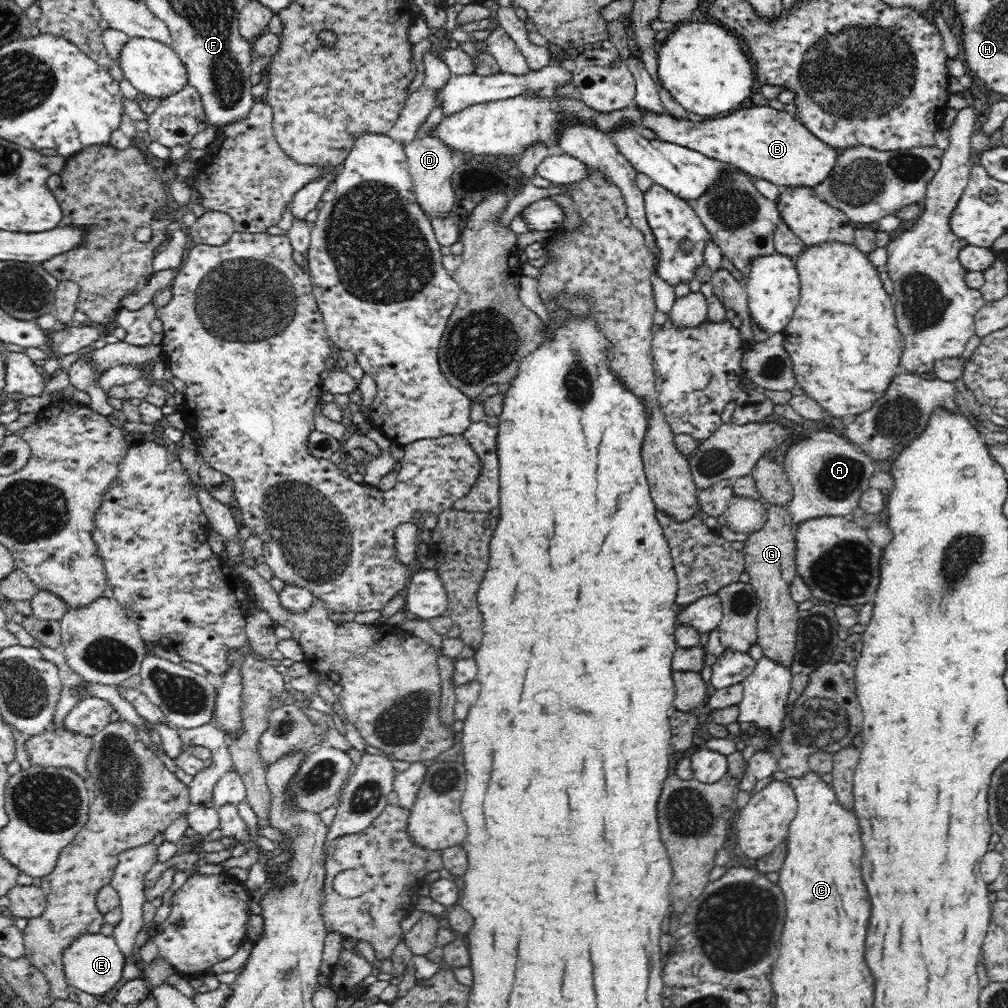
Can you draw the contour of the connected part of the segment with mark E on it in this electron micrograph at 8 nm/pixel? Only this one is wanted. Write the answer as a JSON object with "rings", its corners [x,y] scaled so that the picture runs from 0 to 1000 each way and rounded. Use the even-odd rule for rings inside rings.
{"rings":[[[83,927],[75,931],[62,946],[63,961],[67,976],[92,988],[102,988],[121,972],[125,947],[119,943],[113,930],[97,927]]]}

